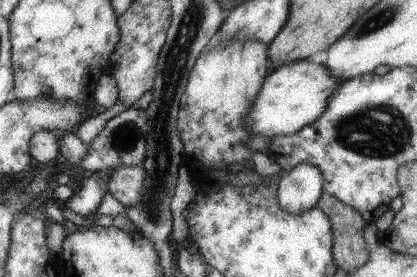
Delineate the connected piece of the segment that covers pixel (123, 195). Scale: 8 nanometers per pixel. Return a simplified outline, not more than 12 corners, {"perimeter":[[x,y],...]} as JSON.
{"perimeter":[[118,166],[108,183],[114,199],[136,205],[147,173]]}

